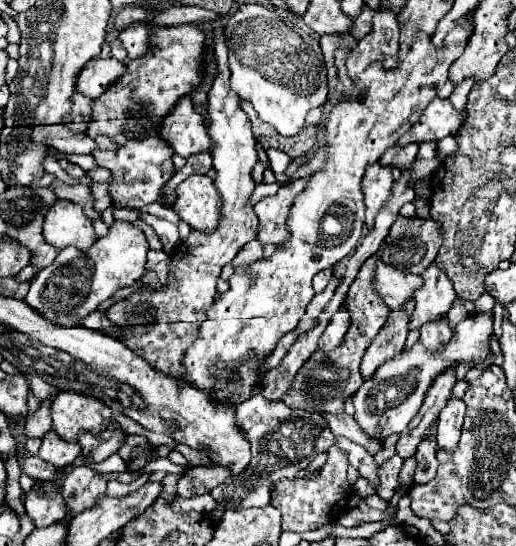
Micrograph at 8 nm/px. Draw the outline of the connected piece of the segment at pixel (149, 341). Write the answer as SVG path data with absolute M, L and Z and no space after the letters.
M215 30L215 54L217 54L217 66L219 76L213 82L213 88L209 90L209 118L211 128L209 134L215 140L211 156L213 156L213 168L217 170L215 188L221 198L221 220L217 230L213 230L207 236L197 236L195 232L189 234L185 242L181 242L175 248L175 254L169 262L169 276L165 288L153 288L143 286L131 296L115 302L107 308L105 316L111 322L149 322L149 324L133 324L133 326L119 326L121 336L119 338L139 338L137 344L141 350L147 352L147 348L155 348L155 340L159 340L159 348L163 348L163 372L175 370L177 376L185 374L183 368L183 356L191 342L195 342L199 334L199 322L207 320L207 310L215 300L217 288L215 282L221 274L221 268L235 258L235 254L255 238L255 212L253 206L249 206L249 196L255 190L255 182L251 178L251 170L257 162L257 140L251 134L251 124L245 112L239 106L239 96L231 92L229 86L229 66L227 66L227 46L223 40L223 30Z

